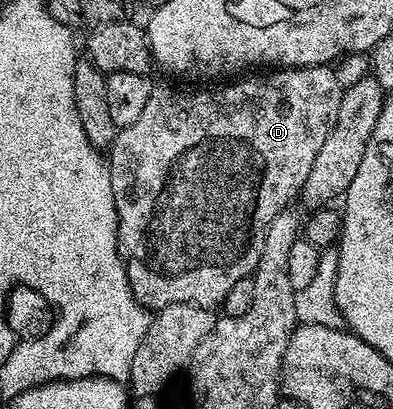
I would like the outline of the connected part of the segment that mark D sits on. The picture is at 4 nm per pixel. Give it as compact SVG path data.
M331 65L276 68L271 72L244 76L224 85L228 84L221 90L175 90L172 86L157 85L150 92L150 100L138 115L138 120L134 120L134 124L119 127L116 138L107 151L110 188L114 188L114 204L118 216L116 253L124 261L132 294L149 311L155 312L170 304L219 307L226 292L230 292L230 288L234 288L238 280L249 277L256 271L258 256L262 256L262 240L266 240L266 228L270 228L270 220L274 220L274 216L289 209L293 205L292 201L301 197L306 176L310 176L310 167L314 165L326 136L330 136L334 120L338 120L338 104L342 104L344 95L344 87L340 85Z

